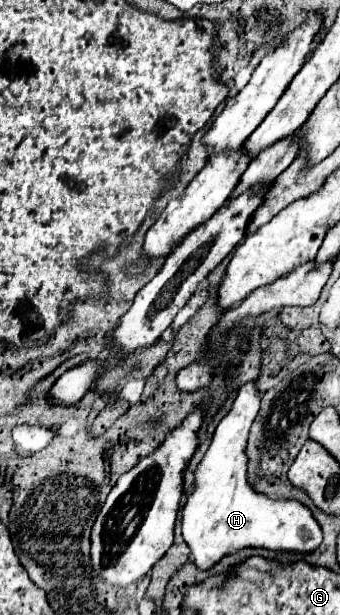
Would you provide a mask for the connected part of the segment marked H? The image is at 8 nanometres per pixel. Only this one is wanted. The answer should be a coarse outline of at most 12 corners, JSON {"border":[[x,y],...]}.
{"border":[[255,382],[239,388],[195,470],[183,540],[201,570],[245,546],[313,552],[299,500],[247,482]]}

